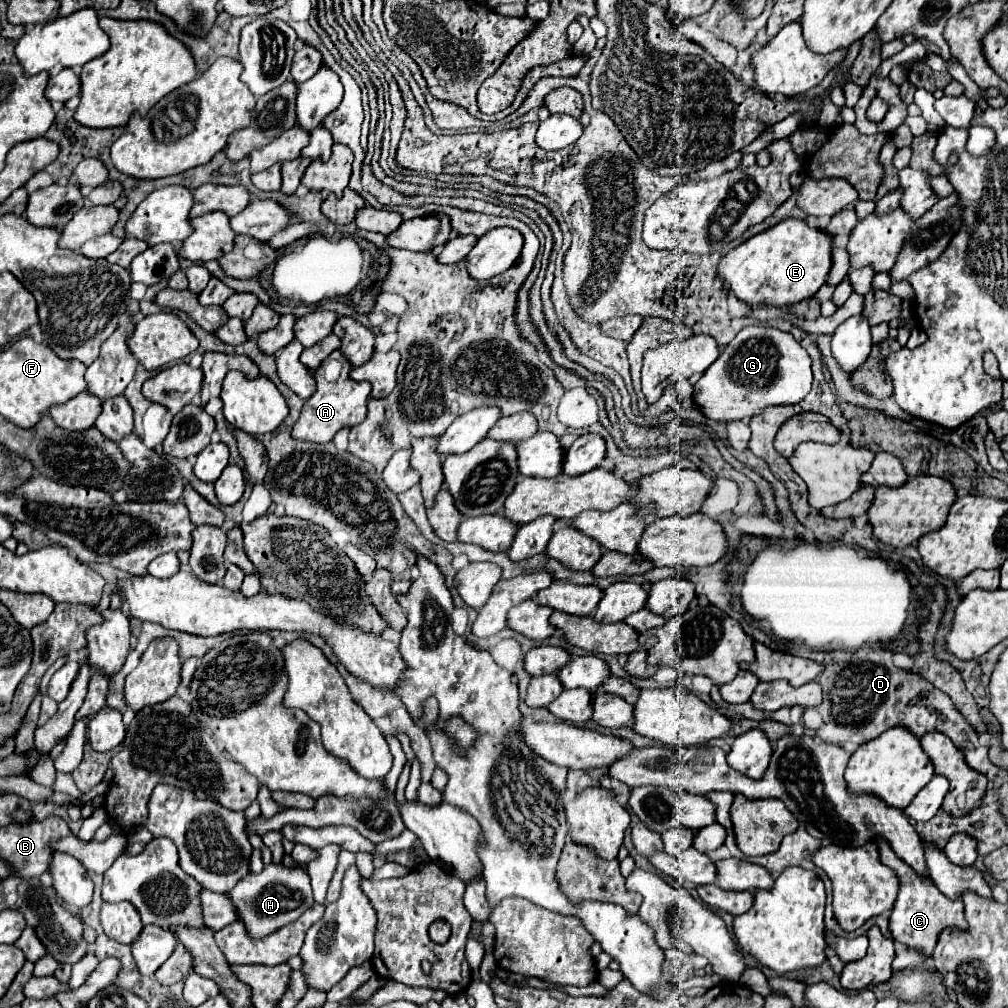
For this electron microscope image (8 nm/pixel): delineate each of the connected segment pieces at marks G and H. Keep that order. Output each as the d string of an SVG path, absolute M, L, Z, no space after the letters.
M763 325L743 327L695 383L693 401L705 417L729 423L749 419L771 405L801 403L811 391L811 381L811 359L791 333Z
M267 865L259 875L245 875L229 891L229 897L233 897L233 905L237 905L237 913L241 913L239 921L245 923L245 929L249 929L249 937L253 939L263 939L269 933L275 933L313 905L307 873L303 869L285 869L285 865Z

